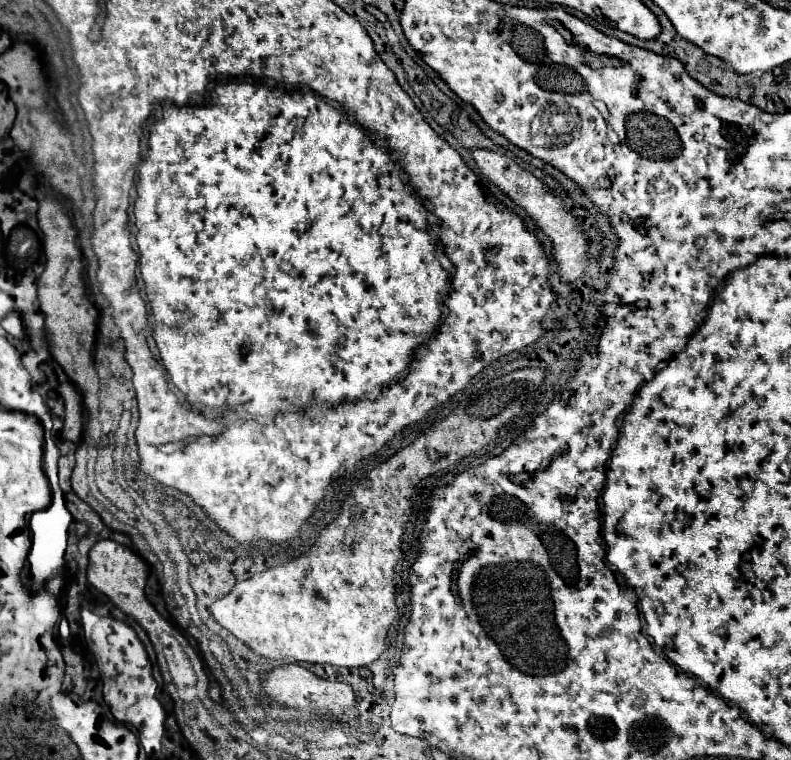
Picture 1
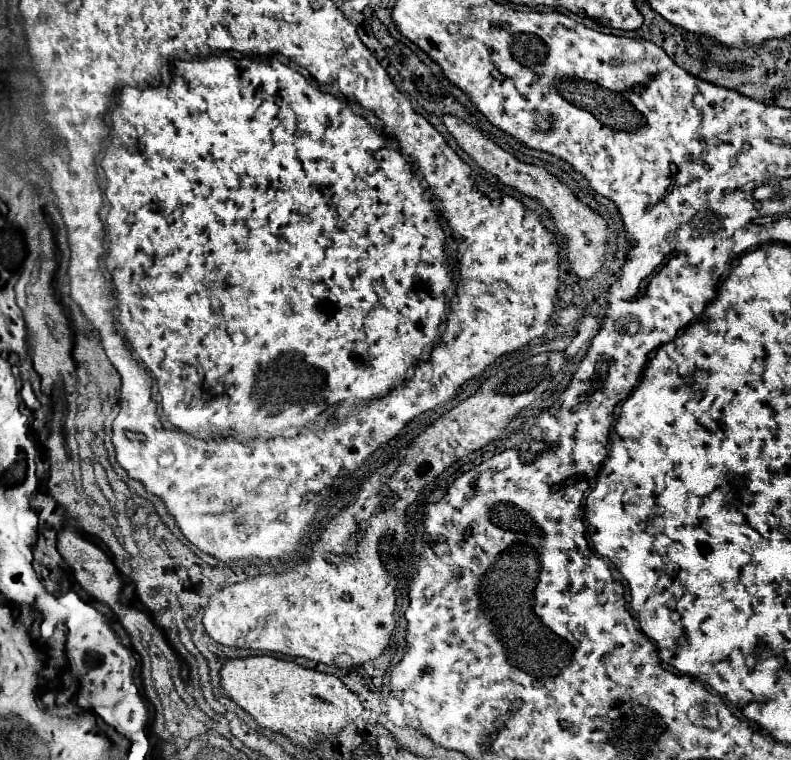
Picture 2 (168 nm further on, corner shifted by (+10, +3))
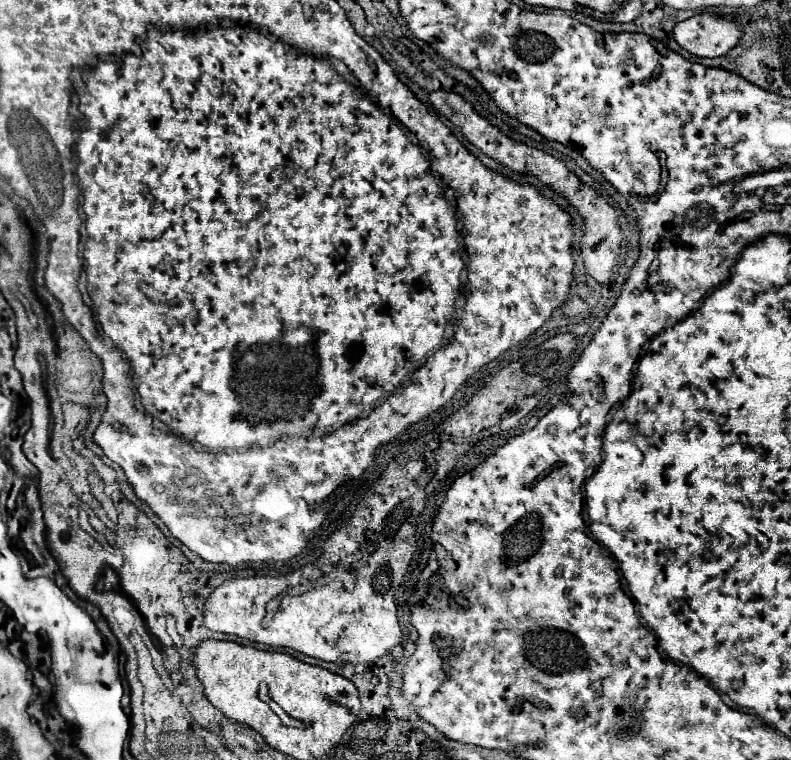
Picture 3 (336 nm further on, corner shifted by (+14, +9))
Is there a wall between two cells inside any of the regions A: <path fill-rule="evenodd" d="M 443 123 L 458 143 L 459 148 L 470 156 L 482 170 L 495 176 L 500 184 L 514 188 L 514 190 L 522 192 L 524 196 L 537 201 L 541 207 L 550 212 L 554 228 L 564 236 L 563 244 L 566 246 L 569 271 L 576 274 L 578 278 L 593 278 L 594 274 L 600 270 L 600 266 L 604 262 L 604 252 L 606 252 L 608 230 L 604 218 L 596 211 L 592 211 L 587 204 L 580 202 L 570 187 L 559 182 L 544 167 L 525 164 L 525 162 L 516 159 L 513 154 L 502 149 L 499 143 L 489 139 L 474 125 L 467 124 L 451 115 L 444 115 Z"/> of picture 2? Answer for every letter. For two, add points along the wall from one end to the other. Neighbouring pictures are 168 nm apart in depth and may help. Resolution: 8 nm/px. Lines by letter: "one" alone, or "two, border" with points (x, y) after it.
A: one

